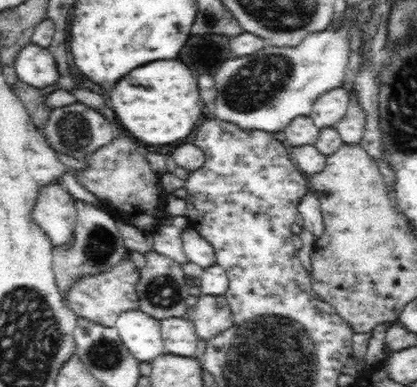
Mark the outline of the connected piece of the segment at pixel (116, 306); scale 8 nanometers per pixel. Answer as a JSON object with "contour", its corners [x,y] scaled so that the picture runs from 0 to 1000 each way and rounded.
{"contour":[[[302,667],[290,685],[269,698],[235,711],[213,711],[177,724],[177,734],[161,757],[163,793],[187,819],[206,822],[235,837],[273,845],[288,811],[307,801],[336,801],[331,762],[326,762],[326,731],[336,721],[336,698],[321,690],[312,667]]]}

